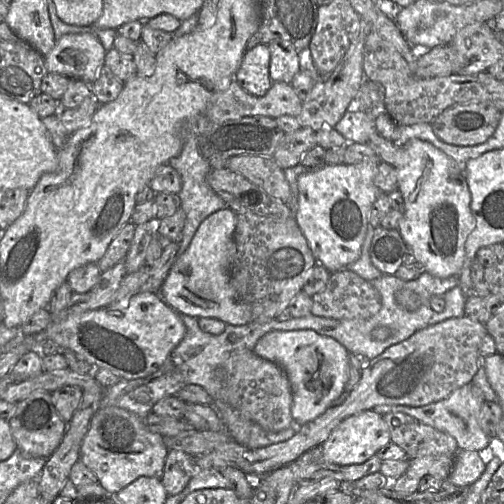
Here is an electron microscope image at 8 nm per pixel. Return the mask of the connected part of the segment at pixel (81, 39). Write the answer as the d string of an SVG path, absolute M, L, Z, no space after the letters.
M69 33L44 56L48 72L92 83L104 65L106 50L93 33Z

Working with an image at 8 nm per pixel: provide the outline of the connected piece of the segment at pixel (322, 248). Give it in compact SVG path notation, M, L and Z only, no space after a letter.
M365 159L355 164L323 165L301 174L298 177L298 201L294 218L307 240L317 263L330 273L346 268L361 256L362 244L366 235L369 213L380 189L374 184L379 163Z

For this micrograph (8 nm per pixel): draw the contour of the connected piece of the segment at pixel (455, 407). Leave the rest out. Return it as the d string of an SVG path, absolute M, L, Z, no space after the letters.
M471 382L456 389L447 398L425 406L378 405L372 410L382 416L394 412L407 414L426 425L454 437L460 451L478 451L488 456L486 449L490 445L490 438L483 432L479 423L479 414L484 402L483 392Z

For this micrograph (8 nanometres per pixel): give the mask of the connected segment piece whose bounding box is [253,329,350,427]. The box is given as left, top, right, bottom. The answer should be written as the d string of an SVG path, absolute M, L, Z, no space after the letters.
M275 330L264 335L253 352L278 364L286 373L292 390L291 415L294 424L302 426L323 414L342 395L349 377L348 350L335 339L313 330Z

